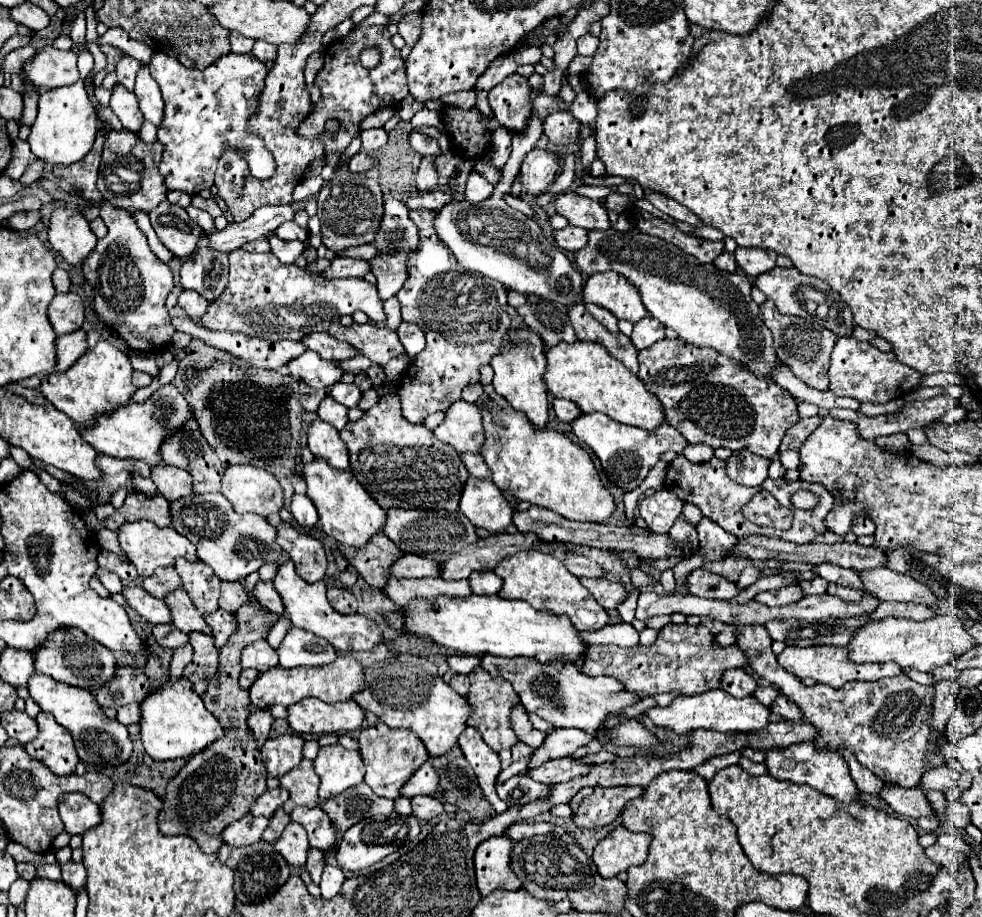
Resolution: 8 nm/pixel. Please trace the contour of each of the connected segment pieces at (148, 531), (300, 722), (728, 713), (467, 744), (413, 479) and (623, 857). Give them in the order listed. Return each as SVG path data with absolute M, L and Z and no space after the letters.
M138 520L138 522L126 522L126 524L122 524L116 530L116 534L118 534L120 548L124 550L126 558L136 566L136 570L138 570L138 574L142 578L152 576L152 572L156 568L160 568L160 566L172 566L178 556L182 556L182 558L186 558L190 562L198 560L194 544L188 544L188 540L184 536L180 536L174 528L164 528L162 530L162 528L158 528L156 524L152 524L148 520Z
M308 698L288 708L286 720L296 734L344 734L362 728L364 710L354 700L326 704L322 700Z
M722 688L704 692L704 694L694 694L694 696L678 696L666 708L656 706L656 708L644 712L644 716L648 716L654 726L666 728L678 736L684 736L698 728L718 730L718 732L756 732L768 724L768 714L770 714L768 708L764 704L756 702L754 696L734 698L728 692L724 692Z
M468 726L462 734L460 734L460 750L464 752L466 760L470 762L476 778L478 778L478 786L482 788L484 796L490 800L490 804L494 806L494 810L498 814L506 812L508 806L506 802L502 802L494 790L494 784L496 784L496 778L500 774L500 758L498 754L486 746L486 742L482 740L480 732L472 726Z
M384 394L378 404L364 412L358 422L348 422L344 430L340 430L342 440L348 446L350 470L358 478L358 482L368 490L368 494L384 508L420 508L420 510L458 510L458 500L462 488L468 480L468 470L460 462L460 454L436 440L432 430L422 424L410 424L400 414L400 400L394 394Z
M616 826L594 848L592 860L600 870L600 876L614 878L634 864L644 864L648 856L650 836L644 832L630 832Z

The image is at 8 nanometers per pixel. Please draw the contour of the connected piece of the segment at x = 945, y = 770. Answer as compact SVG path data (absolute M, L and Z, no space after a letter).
M944 764L944 766L940 766L940 768L936 768L936 770L928 772L928 774L924 774L920 786L922 788L934 788L934 790L948 792L958 782L958 778L960 778L960 774Z

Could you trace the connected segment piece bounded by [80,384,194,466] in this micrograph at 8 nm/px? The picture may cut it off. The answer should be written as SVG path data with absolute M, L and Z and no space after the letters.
M164 384L152 394L150 400L142 404L120 406L108 416L96 416L96 424L92 424L92 428L80 428L80 434L100 454L108 454L114 458L136 458L144 460L148 466L156 466L164 464L160 456L164 438L168 438L174 430L178 430L178 426L184 426L192 418L194 414L176 386Z

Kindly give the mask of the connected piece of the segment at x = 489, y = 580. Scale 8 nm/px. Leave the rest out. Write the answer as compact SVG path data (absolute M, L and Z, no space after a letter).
M474 572L470 576L470 588L472 594L484 594L484 596L494 596L502 588L502 580L494 572Z

